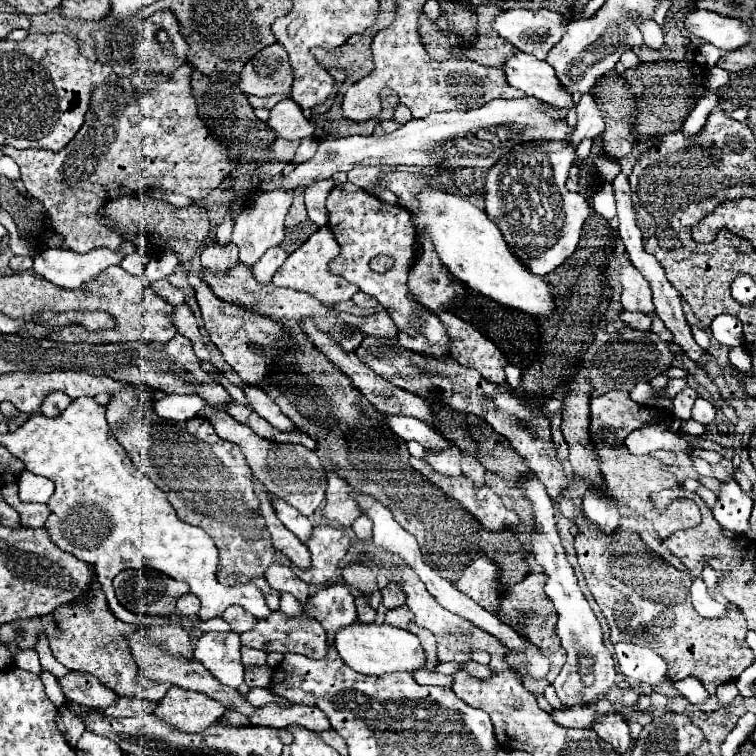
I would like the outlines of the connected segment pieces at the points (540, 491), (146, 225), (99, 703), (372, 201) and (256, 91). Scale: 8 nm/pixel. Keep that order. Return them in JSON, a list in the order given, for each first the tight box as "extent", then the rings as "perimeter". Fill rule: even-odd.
[{"extent":[518,472,616,704],"perimeter":[[[528,472],[524,478],[518,480],[518,488],[524,490],[524,496],[532,506],[534,536],[530,536],[528,548],[530,548],[530,554],[536,558],[536,562],[544,568],[544,574],[546,574],[544,594],[554,604],[554,610],[558,614],[556,634],[560,636],[560,644],[568,654],[568,660],[566,660],[562,672],[556,676],[552,686],[556,688],[556,694],[562,704],[592,704],[592,702],[600,700],[608,688],[614,686],[616,670],[614,670],[612,656],[604,648],[600,622],[594,616],[590,604],[586,602],[586,596],[582,594],[582,590],[578,586],[574,568],[566,560],[566,552],[564,552],[564,546],[562,546],[558,530],[556,530],[554,502],[546,494],[546,486],[532,472]]]},{"extent":[104,196,210,262],"perimeter":[[[122,196],[114,198],[110,204],[106,204],[104,214],[108,214],[116,224],[122,238],[130,240],[136,248],[148,252],[148,254],[162,254],[166,250],[174,250],[180,258],[180,262],[190,260],[196,256],[198,248],[204,244],[210,232],[208,214],[204,206],[198,202],[190,204],[188,208],[176,208],[172,204],[166,204],[162,200],[154,198],[138,198],[138,196]]]},{"extent":[58,672,118,708],"perimeter":[[[68,672],[58,680],[64,696],[76,704],[86,704],[90,708],[106,708],[118,698],[110,688],[106,688],[96,676],[86,672]]]},{"extent":[328,182,448,358],"perimeter":[[[344,182],[338,184],[328,200],[328,228],[332,230],[336,242],[340,244],[342,252],[336,258],[336,270],[340,276],[344,276],[348,282],[358,286],[362,292],[374,296],[392,316],[392,320],[398,326],[398,342],[412,350],[420,352],[422,356],[434,356],[434,358],[446,358],[448,356],[448,336],[442,328],[442,322],[434,312],[426,312],[420,304],[414,304],[410,300],[410,292],[406,292],[406,276],[412,268],[414,260],[414,240],[416,232],[410,224],[410,216],[406,216],[406,210],[400,206],[386,204],[374,196],[370,196],[366,190]],[[374,256],[392,256],[394,268],[388,272],[372,272],[368,268],[368,262]]]},{"extent":[240,44,292,96],"perimeter":[[[272,44],[260,50],[258,64],[250,60],[240,72],[240,88],[246,94],[254,96],[288,94],[290,86],[292,86],[292,68],[286,50],[280,44]]]}]

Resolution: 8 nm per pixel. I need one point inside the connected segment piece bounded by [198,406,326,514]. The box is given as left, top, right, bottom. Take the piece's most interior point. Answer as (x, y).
(290, 471)

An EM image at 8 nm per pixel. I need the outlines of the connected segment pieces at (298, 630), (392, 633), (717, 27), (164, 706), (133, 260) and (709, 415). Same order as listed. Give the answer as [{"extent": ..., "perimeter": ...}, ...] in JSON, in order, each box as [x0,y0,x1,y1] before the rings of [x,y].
[{"extent":[240,610,328,658],"perimeter":[[[280,610],[272,612],[270,618],[260,620],[254,630],[244,632],[240,638],[242,638],[242,646],[264,650],[264,652],[280,652],[280,654],[294,652],[294,654],[302,654],[308,658],[322,658],[328,652],[328,646],[324,640],[326,634],[318,622],[310,618],[288,618]]]},{"extent":[334,622,426,674],"perimeter":[[[354,622],[338,630],[334,638],[334,646],[340,658],[344,660],[344,664],[348,664],[350,668],[362,674],[386,674],[386,672],[396,672],[396,670],[412,672],[412,670],[424,668],[424,662],[426,662],[426,656],[422,652],[422,646],[418,644],[418,638],[410,634],[408,630],[390,626],[390,624]]]},{"extent":[684,10,750,50],"perimeter":[[[694,10],[684,20],[690,34],[714,44],[720,50],[734,50],[750,40],[750,28],[742,20],[726,18],[708,10]]]},{"extent":[154,688,226,732],"perimeter":[[[170,688],[158,702],[158,712],[154,714],[184,732],[202,732],[214,720],[218,720],[222,712],[226,712],[226,708],[206,694]]]},{"extent":[122,250,145,277],"perimeter":[[[136,250],[124,258],[124,264],[122,266],[124,266],[124,270],[128,273],[140,277],[143,275],[145,264],[139,262],[143,262],[143,255]]]},{"extent":[692,400,716,424],"perimeter":[[[696,400],[694,408],[692,408],[692,420],[700,422],[700,424],[710,424],[714,420],[716,408],[712,402],[708,400]]]}]

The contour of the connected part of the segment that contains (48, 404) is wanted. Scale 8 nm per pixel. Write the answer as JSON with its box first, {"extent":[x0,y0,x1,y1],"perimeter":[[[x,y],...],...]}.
{"extent":[40,392,72,416],"perimeter":[[[52,392],[52,394],[48,394],[48,396],[44,398],[44,402],[42,402],[42,406],[40,406],[40,412],[46,414],[46,416],[56,416],[56,414],[60,414],[70,402],[72,402],[72,398],[66,396],[64,392]]]}

